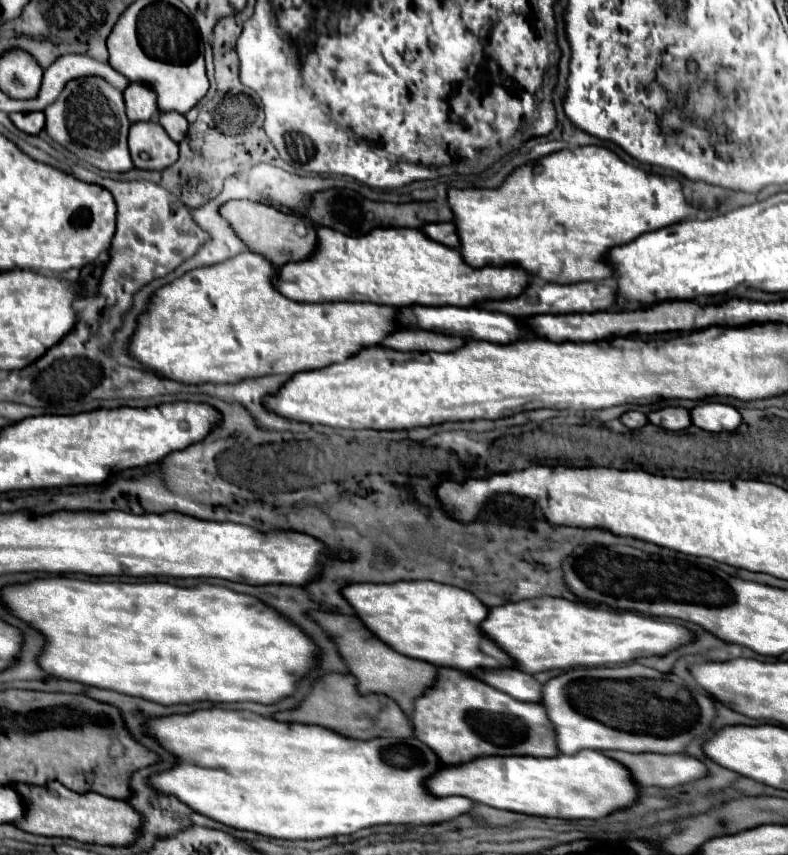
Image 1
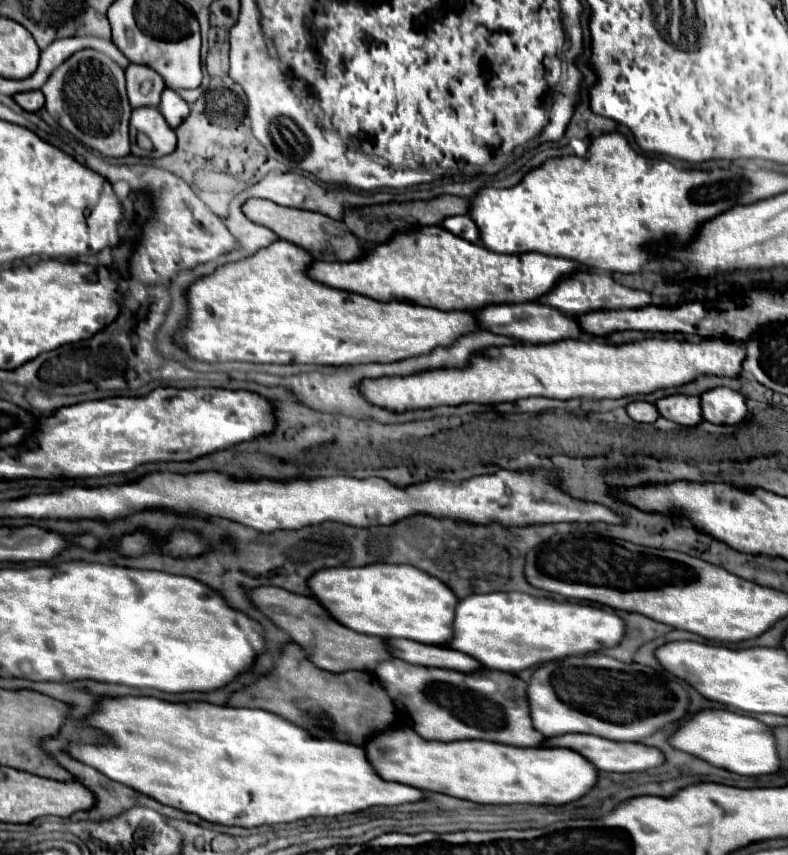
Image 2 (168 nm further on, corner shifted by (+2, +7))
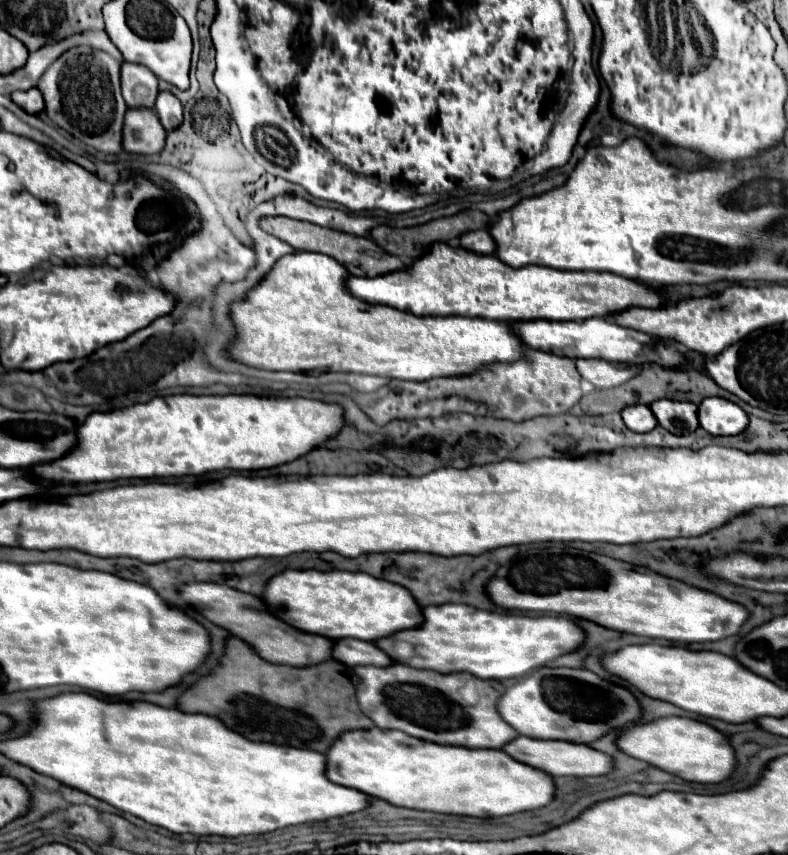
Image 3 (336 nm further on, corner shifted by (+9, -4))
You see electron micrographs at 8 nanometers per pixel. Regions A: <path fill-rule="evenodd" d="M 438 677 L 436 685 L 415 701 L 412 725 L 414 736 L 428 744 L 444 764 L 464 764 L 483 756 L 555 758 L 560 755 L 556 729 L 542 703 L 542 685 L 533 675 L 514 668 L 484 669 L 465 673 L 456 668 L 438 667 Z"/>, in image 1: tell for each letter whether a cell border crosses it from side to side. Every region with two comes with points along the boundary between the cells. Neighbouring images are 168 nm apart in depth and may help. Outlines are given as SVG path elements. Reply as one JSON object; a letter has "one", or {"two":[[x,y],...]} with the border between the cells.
{"A":{"two":[[471,674],[478,676],[493,687],[508,693],[514,699],[522,702],[541,703]]}}

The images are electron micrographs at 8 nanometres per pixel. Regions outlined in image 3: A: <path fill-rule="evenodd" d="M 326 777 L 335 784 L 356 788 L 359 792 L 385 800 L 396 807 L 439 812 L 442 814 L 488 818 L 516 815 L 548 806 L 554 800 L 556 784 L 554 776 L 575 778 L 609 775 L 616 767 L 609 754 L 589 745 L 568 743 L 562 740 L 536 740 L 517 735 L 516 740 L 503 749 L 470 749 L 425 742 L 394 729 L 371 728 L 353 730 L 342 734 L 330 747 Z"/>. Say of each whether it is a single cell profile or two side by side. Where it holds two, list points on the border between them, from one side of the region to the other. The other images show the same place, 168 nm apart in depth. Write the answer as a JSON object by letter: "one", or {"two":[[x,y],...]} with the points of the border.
{"A":{"two":[[503,748],[518,761],[543,769],[553,776]]}}

